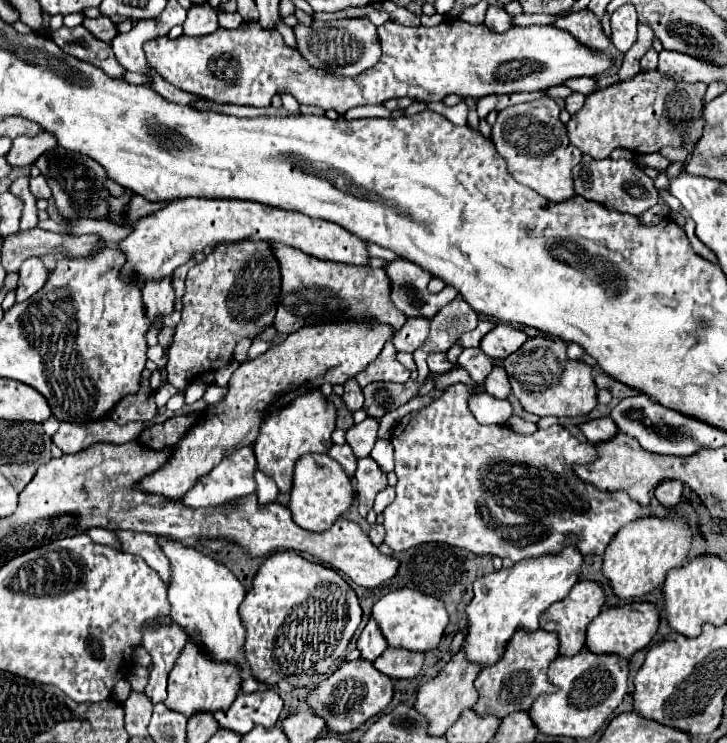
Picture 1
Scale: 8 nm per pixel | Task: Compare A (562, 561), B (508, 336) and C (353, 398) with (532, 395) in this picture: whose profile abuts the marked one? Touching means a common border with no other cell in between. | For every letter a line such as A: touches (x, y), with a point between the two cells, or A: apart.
A: apart
B: touches (516, 350)
C: apart

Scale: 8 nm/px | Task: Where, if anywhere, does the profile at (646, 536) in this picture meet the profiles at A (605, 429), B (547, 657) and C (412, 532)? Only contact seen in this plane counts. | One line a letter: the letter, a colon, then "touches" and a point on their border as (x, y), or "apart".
A: apart
B: apart
C: touches (619, 529)

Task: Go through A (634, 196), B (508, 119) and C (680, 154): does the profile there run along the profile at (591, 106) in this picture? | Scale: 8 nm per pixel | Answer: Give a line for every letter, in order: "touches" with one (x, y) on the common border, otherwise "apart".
A: touches (594, 158)
B: touches (571, 141)
C: touches (674, 147)

